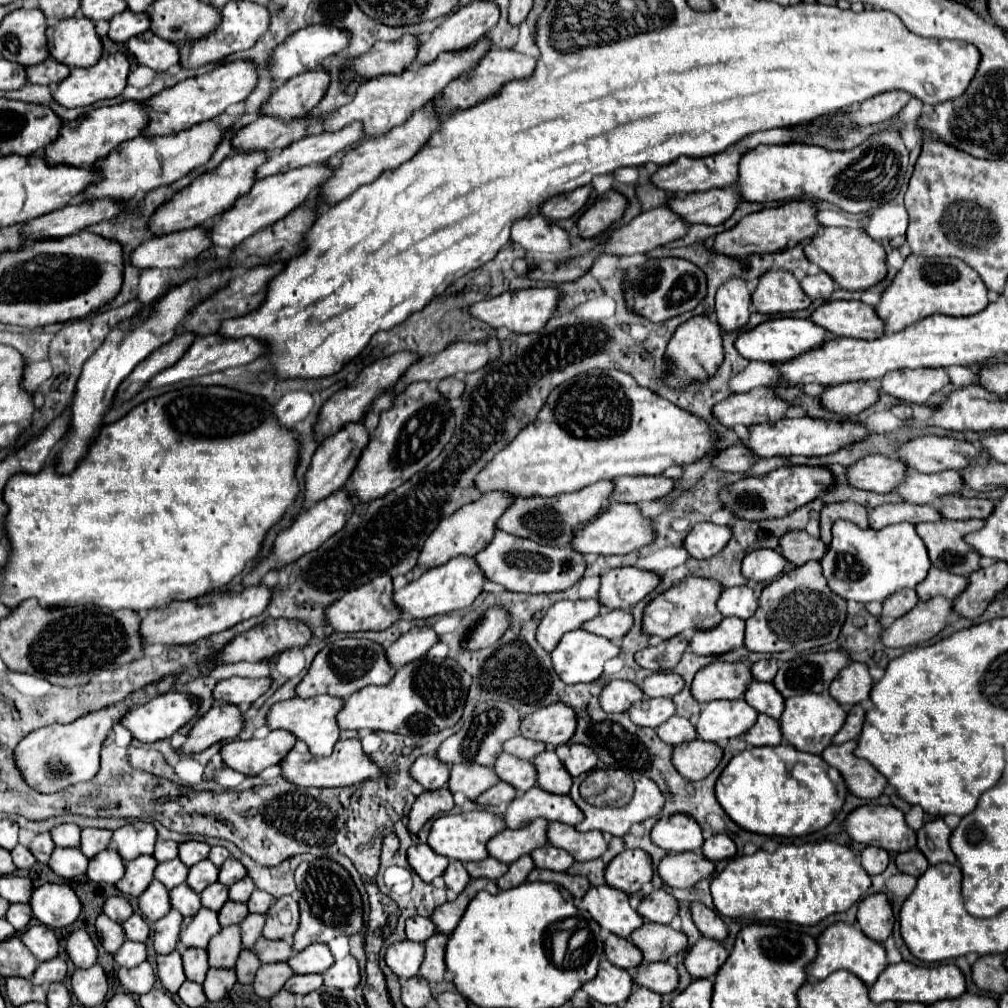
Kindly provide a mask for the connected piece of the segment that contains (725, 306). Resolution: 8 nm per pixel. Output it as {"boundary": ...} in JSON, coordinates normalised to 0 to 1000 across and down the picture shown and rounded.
{"boundary":[[[723,277],[717,281],[709,295],[711,320],[719,330],[733,328],[743,318],[745,293],[737,277]]]}

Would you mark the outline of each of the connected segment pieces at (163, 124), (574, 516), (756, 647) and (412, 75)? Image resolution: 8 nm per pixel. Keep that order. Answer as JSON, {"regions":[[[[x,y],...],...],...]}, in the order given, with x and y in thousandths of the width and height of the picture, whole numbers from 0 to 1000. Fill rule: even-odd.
{"regions":[[[[229,61],[223,64],[215,64],[211,70],[203,74],[195,74],[189,78],[184,78],[168,88],[162,88],[152,98],[144,100],[148,110],[148,128],[144,128],[144,134],[168,134],[176,132],[184,126],[195,124],[199,120],[207,120],[219,112],[227,104],[239,102],[247,96],[247,90],[255,86],[255,66],[247,61]]],[[[594,477],[594,479],[588,479],[588,481],[578,483],[574,487],[561,489],[561,491],[513,493],[509,497],[509,501],[499,509],[493,523],[501,529],[529,535],[531,539],[537,539],[537,541],[564,543],[568,537],[570,525],[574,521],[580,521],[586,515],[590,515],[596,509],[598,501],[604,497],[606,489],[608,489],[608,477]]],[[[799,559],[797,563],[789,563],[785,568],[765,576],[755,586],[753,602],[749,610],[741,616],[739,642],[753,648],[809,644],[828,636],[838,614],[840,596],[824,586],[820,574],[816,572],[814,559]]],[[[481,35],[473,43],[461,47],[461,49],[436,53],[436,57],[424,64],[414,64],[414,66],[402,68],[396,74],[376,74],[372,78],[366,78],[362,84],[358,84],[354,88],[354,94],[348,102],[330,110],[330,114],[322,120],[320,128],[334,130],[348,120],[358,120],[362,124],[362,134],[366,134],[366,136],[380,134],[382,130],[402,122],[402,118],[406,118],[406,114],[410,110],[414,110],[414,106],[420,106],[426,98],[430,98],[430,94],[436,94],[443,86],[443,82],[447,82],[449,78],[457,76],[463,70],[469,70],[473,66],[475,59],[485,53],[485,49],[487,49],[487,39]]]]}

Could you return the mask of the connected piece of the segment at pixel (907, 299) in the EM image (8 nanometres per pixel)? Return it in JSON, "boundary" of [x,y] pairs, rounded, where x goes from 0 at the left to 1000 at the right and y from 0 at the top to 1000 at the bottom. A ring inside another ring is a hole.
{"boundary":[[[902,253],[896,267],[888,273],[886,281],[874,293],[874,301],[868,305],[868,309],[870,313],[874,313],[874,316],[878,316],[878,328],[890,330],[928,311],[959,314],[975,309],[979,303],[981,291],[977,281],[969,273],[969,269],[953,257]]]}

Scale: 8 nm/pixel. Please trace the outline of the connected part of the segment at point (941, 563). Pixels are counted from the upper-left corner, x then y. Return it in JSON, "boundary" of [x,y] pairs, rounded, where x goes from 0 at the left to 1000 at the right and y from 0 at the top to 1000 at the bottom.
{"boundary":[[[936,515],[934,519],[912,519],[910,529],[920,541],[926,563],[961,572],[961,568],[973,564],[973,551],[963,545],[963,541],[957,537],[957,531],[963,527],[971,527],[975,521],[975,515]]]}

